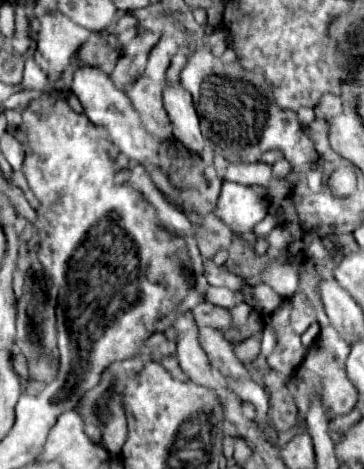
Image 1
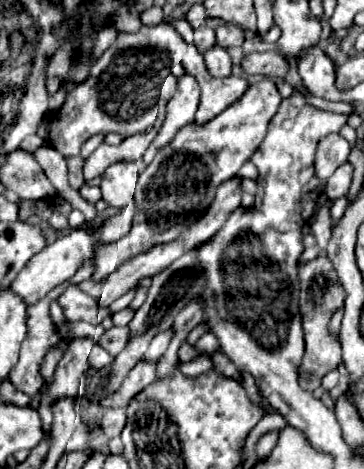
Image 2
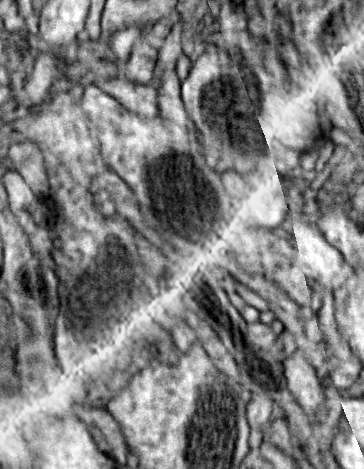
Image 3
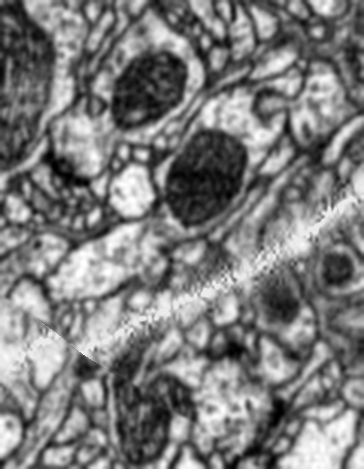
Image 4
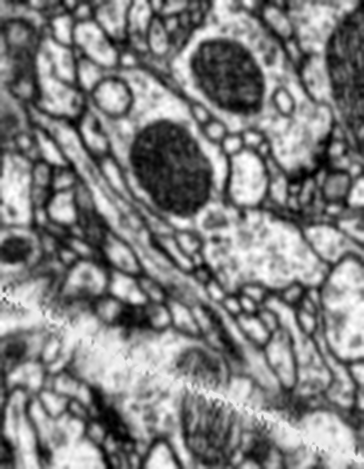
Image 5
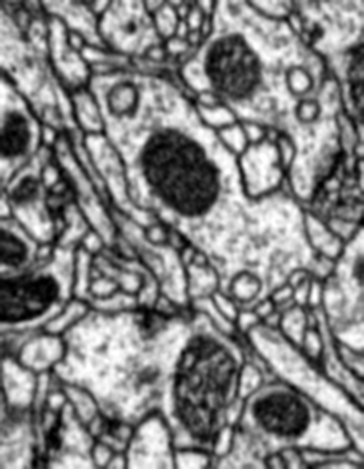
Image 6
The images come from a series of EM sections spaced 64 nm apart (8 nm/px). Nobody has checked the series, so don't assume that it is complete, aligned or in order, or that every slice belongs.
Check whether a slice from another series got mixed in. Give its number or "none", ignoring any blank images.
none

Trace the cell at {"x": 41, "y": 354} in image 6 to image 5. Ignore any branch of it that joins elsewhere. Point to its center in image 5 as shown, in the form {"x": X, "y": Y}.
{"x": 30, "y": 375}

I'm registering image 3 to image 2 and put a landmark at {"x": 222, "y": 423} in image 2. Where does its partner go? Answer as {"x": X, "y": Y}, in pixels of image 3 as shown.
{"x": 148, "y": 418}

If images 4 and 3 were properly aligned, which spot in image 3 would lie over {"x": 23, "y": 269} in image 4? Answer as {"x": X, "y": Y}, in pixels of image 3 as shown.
{"x": 362, "y": 242}

